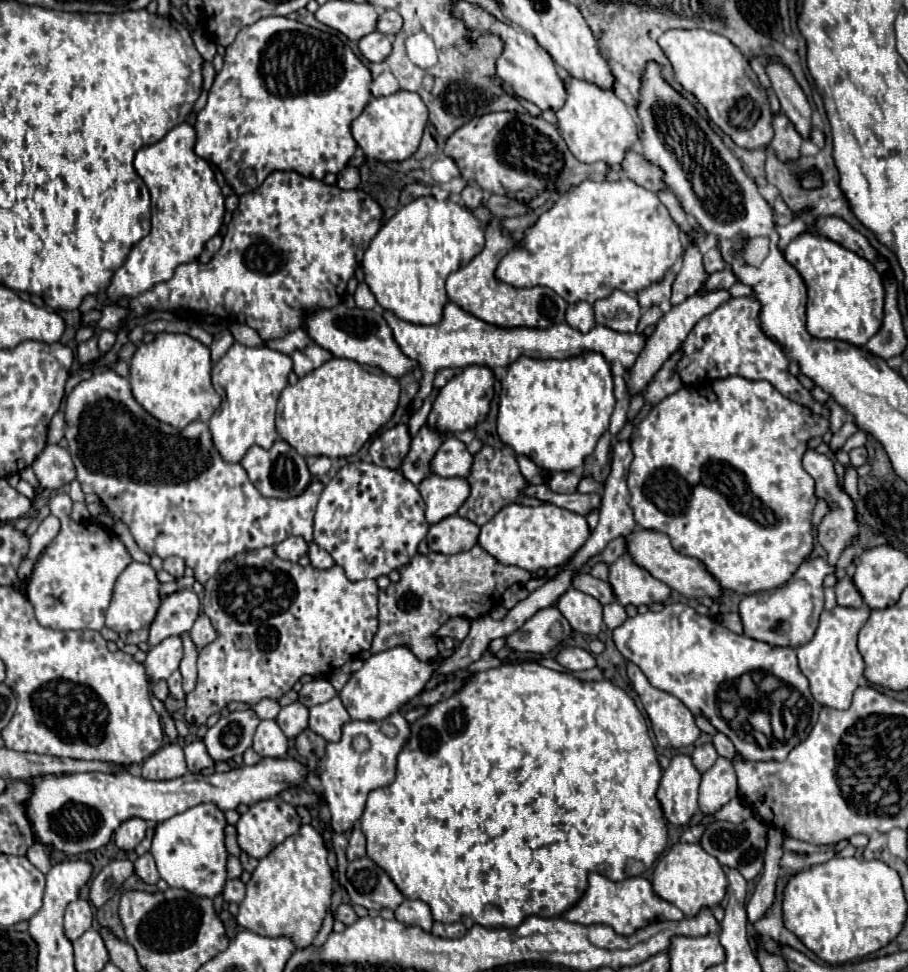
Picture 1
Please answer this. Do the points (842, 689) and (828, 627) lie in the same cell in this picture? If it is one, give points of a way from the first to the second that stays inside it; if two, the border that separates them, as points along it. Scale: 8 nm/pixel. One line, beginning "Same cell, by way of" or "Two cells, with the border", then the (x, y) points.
Same cell, by way of (828, 659)

